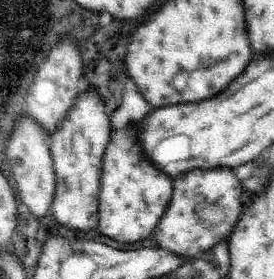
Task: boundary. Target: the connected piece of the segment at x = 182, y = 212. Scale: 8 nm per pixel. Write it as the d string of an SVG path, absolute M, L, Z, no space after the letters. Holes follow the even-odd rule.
M192 169L188 173L182 173L174 183L174 197L150 238L158 241L157 247L162 245L168 251L200 259L202 253L213 249L220 241L228 239L228 235L232 233L232 229L238 221L240 209L242 209L240 199L242 199L242 183L230 169L210 169L210 171ZM212 205L218 205L220 209L228 211L228 217L224 223L206 225L206 223L198 221L198 213Z

